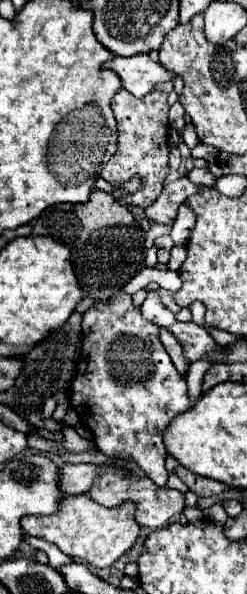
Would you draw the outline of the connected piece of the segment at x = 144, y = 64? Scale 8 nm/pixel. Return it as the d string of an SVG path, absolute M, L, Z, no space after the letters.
M136 53L132 57L114 57L108 63L108 69L114 69L122 79L122 87L134 97L144 97L156 85L174 81L176 73L166 69L162 63L152 61L148 53Z

